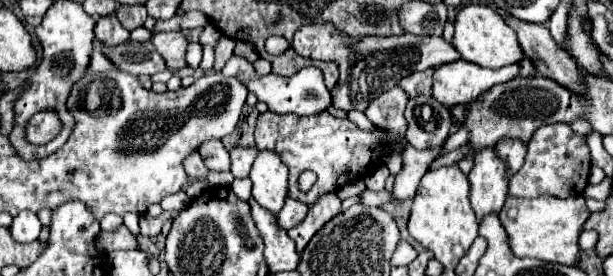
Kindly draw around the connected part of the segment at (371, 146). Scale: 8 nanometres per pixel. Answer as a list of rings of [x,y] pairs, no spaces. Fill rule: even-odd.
[[[268,110],[258,116],[254,136],[258,150],[272,150],[280,154],[280,158],[290,170],[290,198],[296,198],[308,206],[314,204],[318,196],[332,190],[340,190],[350,180],[366,178],[368,172],[378,168],[380,160],[386,156],[388,146],[392,142],[388,132],[382,128],[376,132],[364,132],[348,118],[340,120],[330,116],[328,112],[320,112],[314,116],[296,116],[296,114],[280,116]],[[304,170],[312,170],[318,176],[318,180],[308,192],[302,192],[298,188],[298,178]]]

